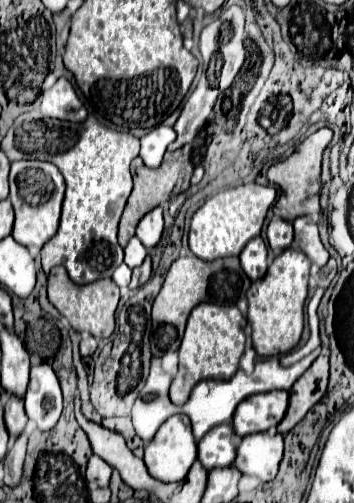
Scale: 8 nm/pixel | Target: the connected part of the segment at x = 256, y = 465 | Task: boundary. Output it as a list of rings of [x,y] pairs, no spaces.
[[[249,434],[241,440],[237,448],[237,456],[233,460],[233,468],[241,474],[257,476],[263,482],[275,478],[279,462],[283,458],[283,436],[277,434]]]

